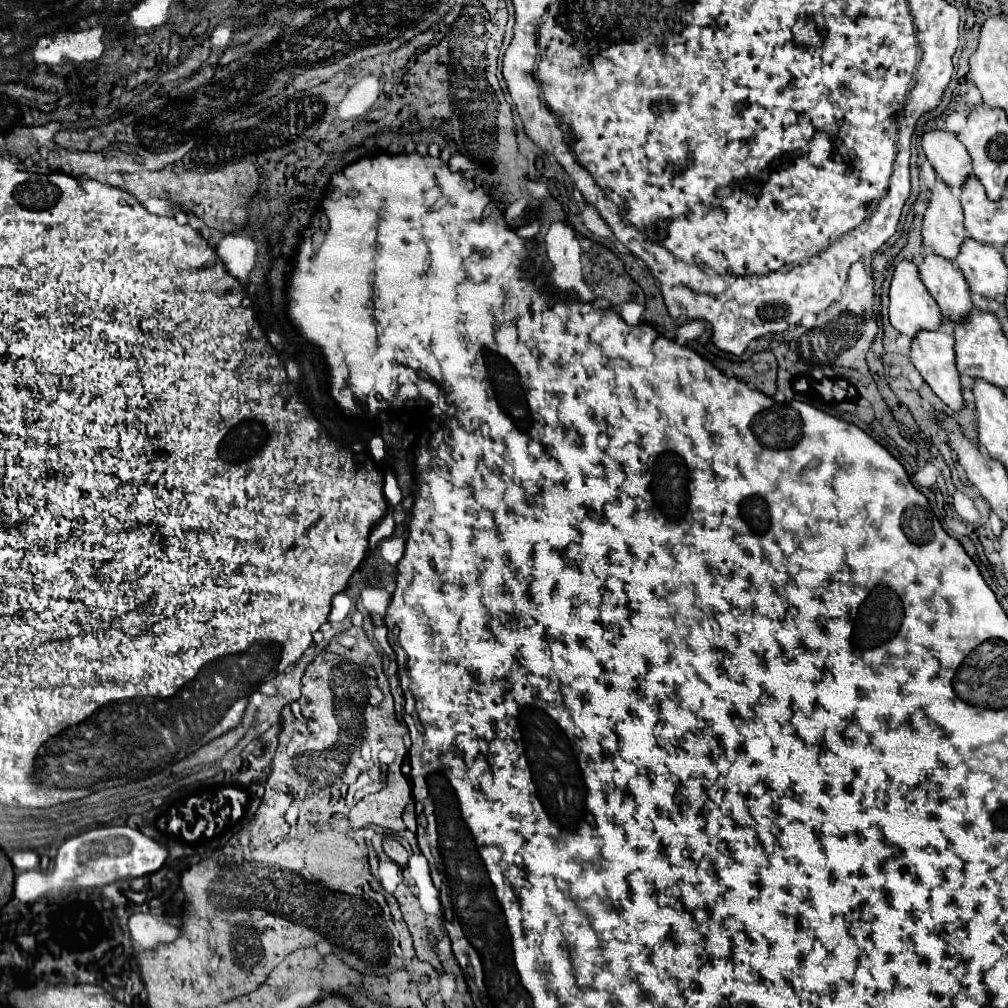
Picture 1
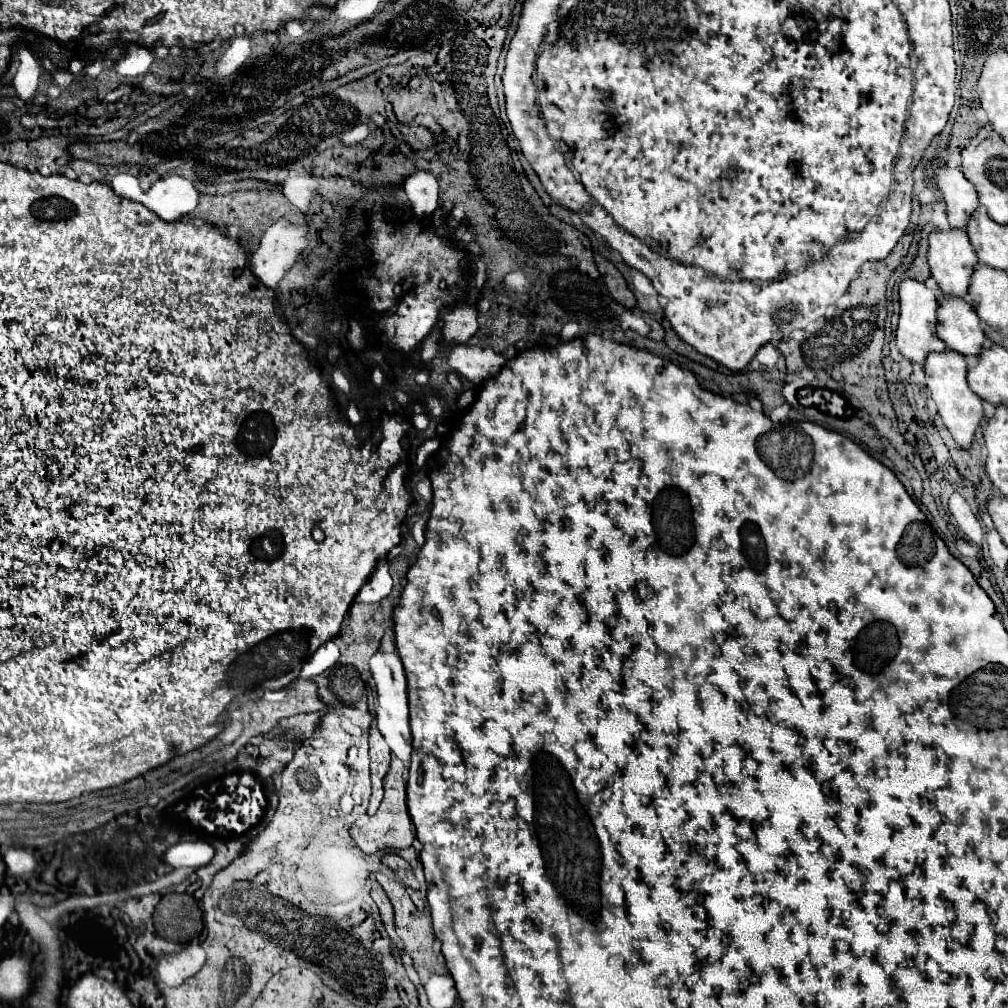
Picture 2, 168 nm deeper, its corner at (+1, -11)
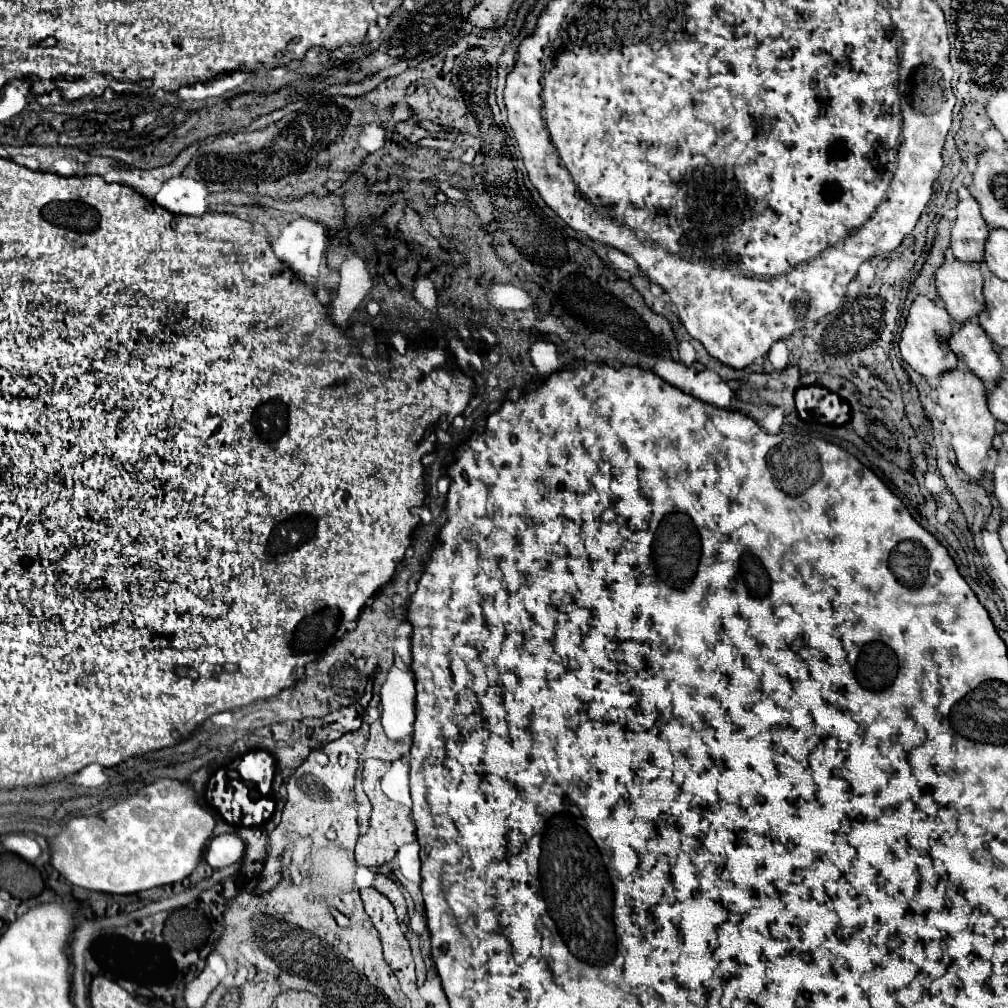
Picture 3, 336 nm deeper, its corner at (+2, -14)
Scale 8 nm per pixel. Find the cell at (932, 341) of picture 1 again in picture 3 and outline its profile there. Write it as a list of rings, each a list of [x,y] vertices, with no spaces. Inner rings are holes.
[[[964,367],[944,371],[938,377],[938,381],[940,381],[938,387],[936,387],[938,405],[946,415],[944,425],[950,431],[950,437],[952,437],[952,447],[954,447],[954,453],[956,453],[956,459],[958,459],[958,467],[970,479],[976,481],[986,471],[984,459],[986,459],[988,449],[992,447],[992,437],[996,435],[996,429],[994,429],[996,419],[988,411],[988,405],[986,405],[986,387],[976,375],[972,375],[972,371],[968,371]]]

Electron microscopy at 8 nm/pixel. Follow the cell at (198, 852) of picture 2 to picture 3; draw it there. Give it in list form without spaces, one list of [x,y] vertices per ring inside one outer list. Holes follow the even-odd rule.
[[[234,833],[214,837],[204,849],[204,861],[212,869],[232,865],[232,863],[240,863],[242,857],[244,857],[244,843]]]

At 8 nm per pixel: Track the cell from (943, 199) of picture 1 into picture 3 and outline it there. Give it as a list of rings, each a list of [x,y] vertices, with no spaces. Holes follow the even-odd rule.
[[[950,257],[934,271],[934,277],[938,295],[956,323],[968,321],[984,309],[980,263],[964,263]]]

